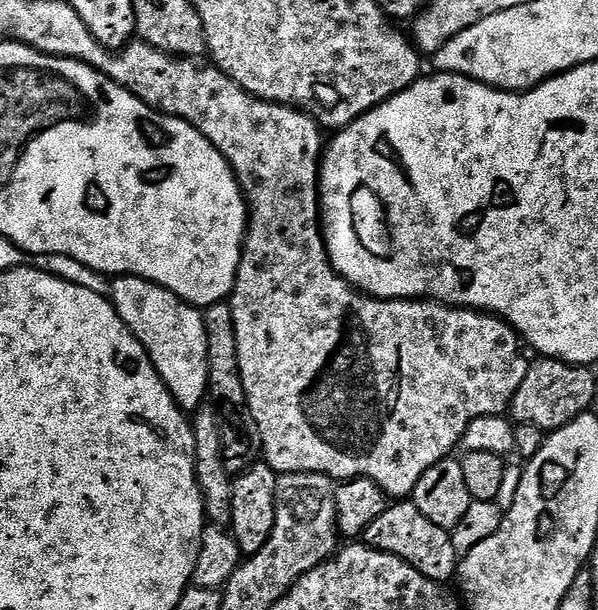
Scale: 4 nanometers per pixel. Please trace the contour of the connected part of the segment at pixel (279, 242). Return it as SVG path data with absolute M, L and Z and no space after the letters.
M83 27L79 31L63 31L63 53L66 59L79 59L91 67L103 72L117 85L121 85L129 93L133 93L141 101L145 101L156 111L164 111L178 119L184 119L194 125L201 134L219 150L235 171L239 179L239 187L247 201L249 222L247 238L243 240L243 256L239 262L239 272L235 278L235 290L229 296L235 326L236 357L239 359L239 376L243 382L243 396L247 399L249 413L259 430L259 440L263 446L262 458L279 475L285 473L325 473L330 479L346 481L349 479L368 479L373 481L392 500L403 501L414 496L417 481L433 465L452 454L454 447L463 442L465 429L473 421L490 415L503 415L510 408L517 389L521 389L521 381L525 381L525 373L529 359L523 356L524 348L521 340L510 323L482 311L466 307L448 307L445 303L424 301L422 299L373 299L369 295L351 286L331 268L331 259L327 255L327 243L323 239L321 226L321 196L319 194L319 165L325 150L325 139L322 139L321 128L308 112L288 107L282 103L267 103L243 91L214 65L202 67L202 62L191 57L168 55L158 51L142 41L132 41L122 51L114 52L102 47L93 37L93 33Z

